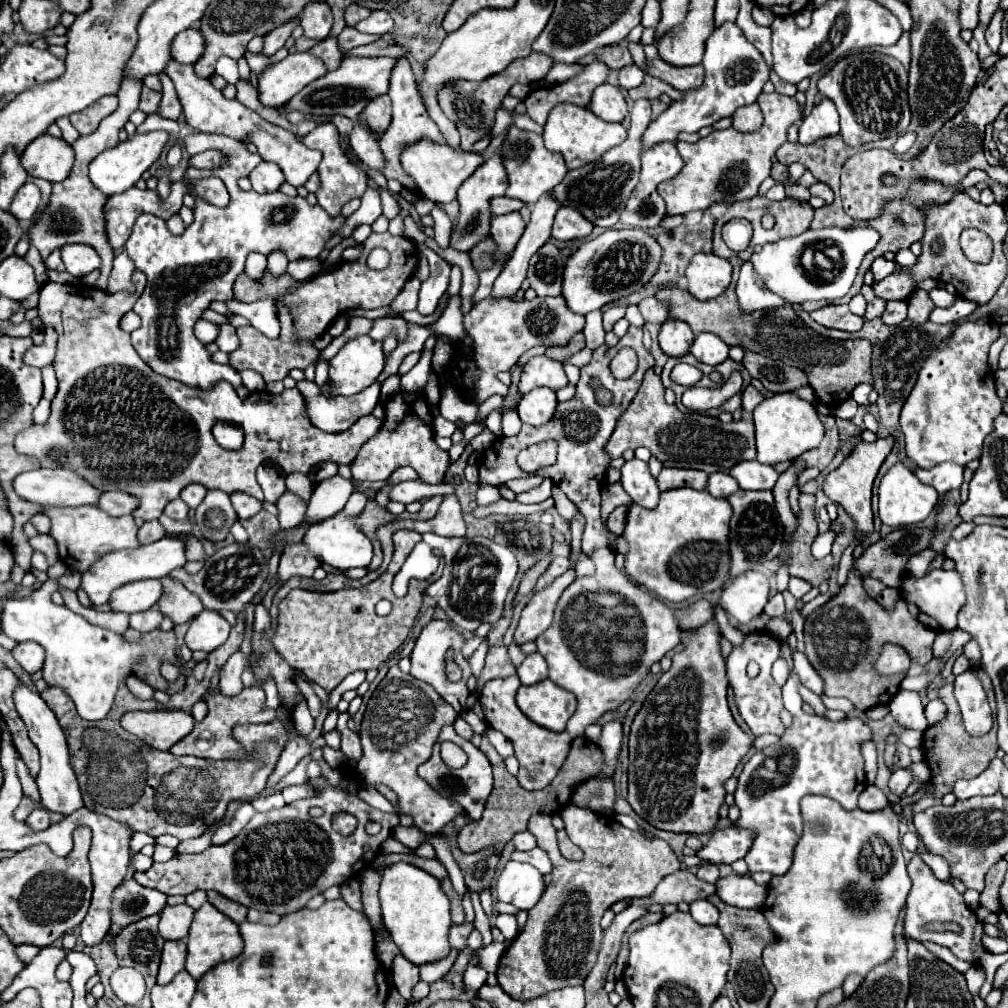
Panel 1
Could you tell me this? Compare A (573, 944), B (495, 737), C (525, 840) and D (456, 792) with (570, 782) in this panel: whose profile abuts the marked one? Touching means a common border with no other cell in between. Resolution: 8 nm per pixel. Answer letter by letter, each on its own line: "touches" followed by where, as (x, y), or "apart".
A: touches (534, 816)
B: touches (493, 746)
C: touches (517, 832)
D: touches (492, 783)

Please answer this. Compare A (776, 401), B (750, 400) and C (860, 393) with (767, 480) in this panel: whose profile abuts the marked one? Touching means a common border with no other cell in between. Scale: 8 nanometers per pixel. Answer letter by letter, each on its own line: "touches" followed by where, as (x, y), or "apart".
A: touches (763, 463)
B: apart
C: apart

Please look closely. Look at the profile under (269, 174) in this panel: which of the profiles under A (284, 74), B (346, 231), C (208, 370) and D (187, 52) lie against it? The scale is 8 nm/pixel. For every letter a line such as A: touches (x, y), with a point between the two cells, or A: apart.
A: apart
B: apart
C: touches (265, 192)
D: apart

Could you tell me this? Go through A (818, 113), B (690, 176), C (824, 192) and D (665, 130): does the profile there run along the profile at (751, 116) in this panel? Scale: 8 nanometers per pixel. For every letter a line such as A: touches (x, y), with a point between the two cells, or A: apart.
A: apart
B: touches (760, 123)
C: apart
D: touches (743, 105)

